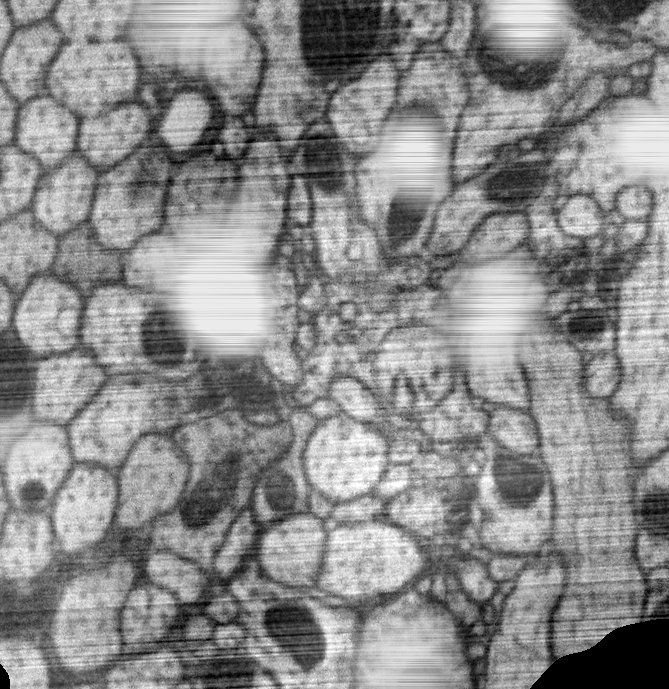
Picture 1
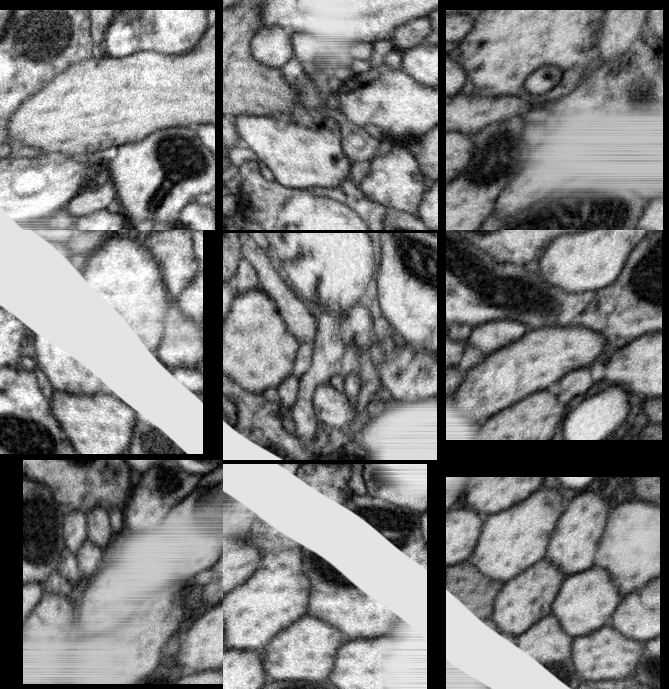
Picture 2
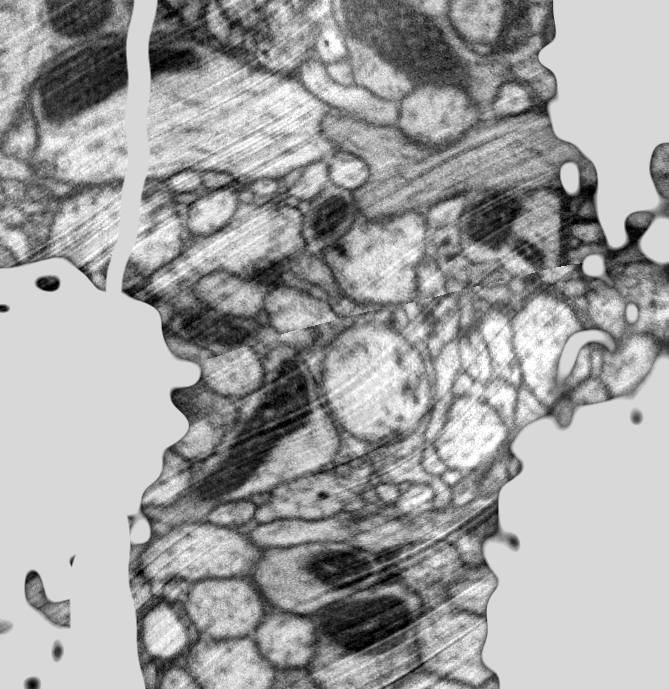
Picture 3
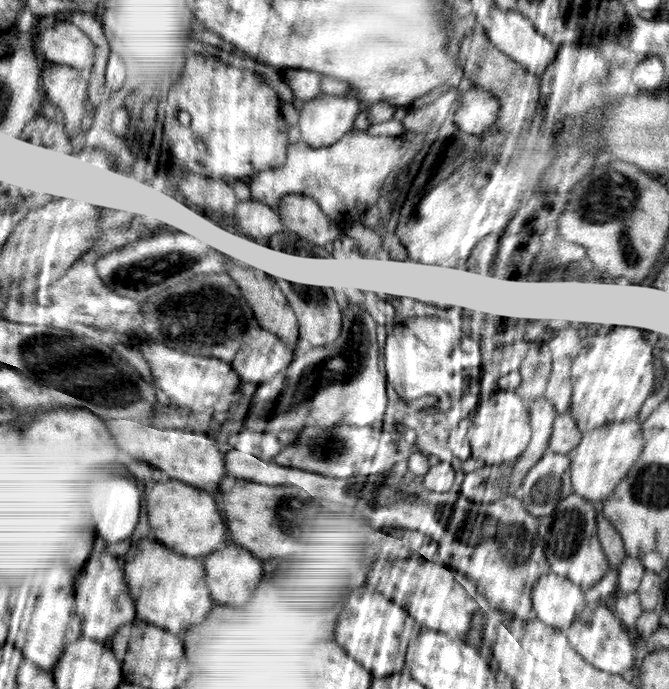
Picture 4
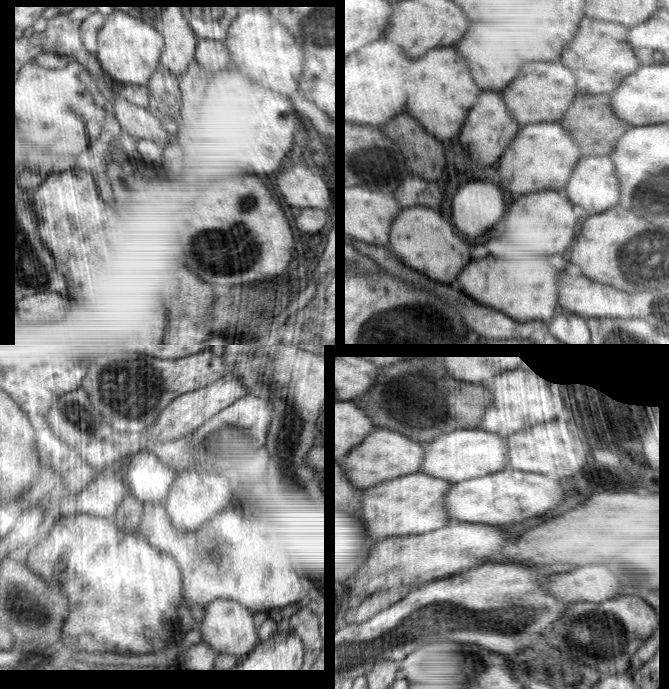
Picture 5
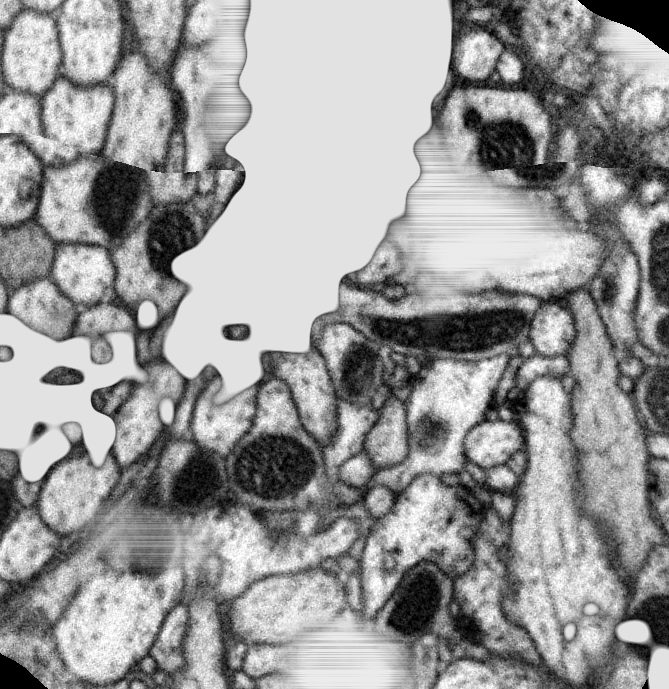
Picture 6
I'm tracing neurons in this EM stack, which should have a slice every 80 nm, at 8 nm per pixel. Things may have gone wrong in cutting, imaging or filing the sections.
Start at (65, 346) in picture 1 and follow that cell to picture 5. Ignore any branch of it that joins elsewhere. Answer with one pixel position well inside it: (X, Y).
(652, 94)

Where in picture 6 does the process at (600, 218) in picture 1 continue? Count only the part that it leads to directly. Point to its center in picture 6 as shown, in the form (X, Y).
(488, 443)

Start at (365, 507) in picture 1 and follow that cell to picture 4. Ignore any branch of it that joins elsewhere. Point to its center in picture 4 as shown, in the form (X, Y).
(563, 436)

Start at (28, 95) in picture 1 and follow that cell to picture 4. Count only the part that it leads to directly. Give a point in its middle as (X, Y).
(23, 687)

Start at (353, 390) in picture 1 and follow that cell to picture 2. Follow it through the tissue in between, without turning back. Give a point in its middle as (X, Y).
(294, 313)

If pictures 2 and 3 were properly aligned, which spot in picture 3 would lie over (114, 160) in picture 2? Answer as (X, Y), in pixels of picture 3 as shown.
(555, 202)

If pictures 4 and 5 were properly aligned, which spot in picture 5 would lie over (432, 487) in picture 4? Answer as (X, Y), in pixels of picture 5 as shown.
(373, 665)

